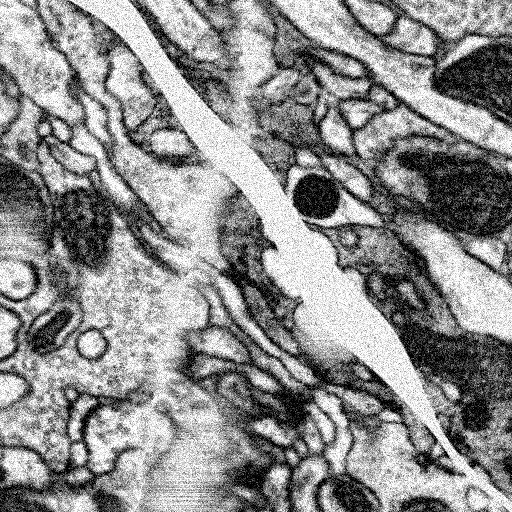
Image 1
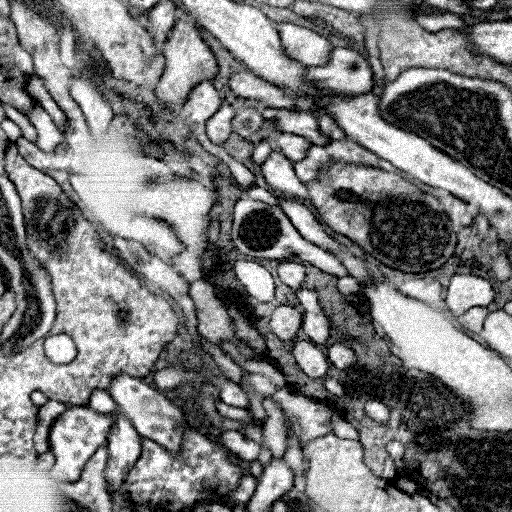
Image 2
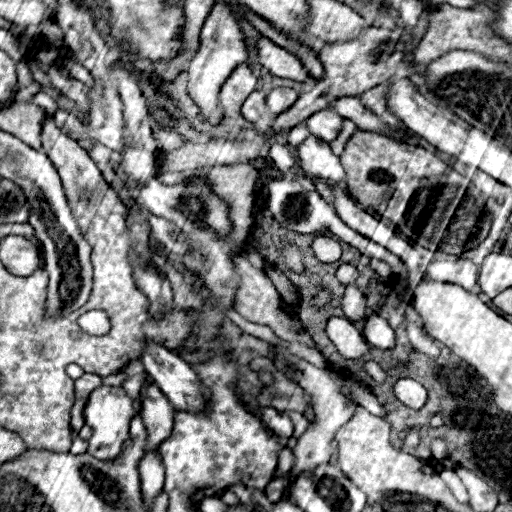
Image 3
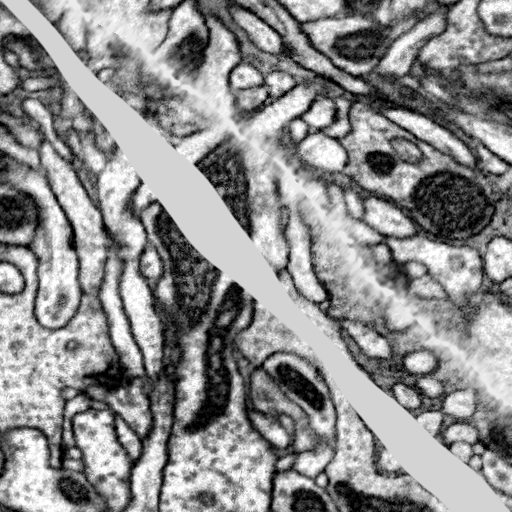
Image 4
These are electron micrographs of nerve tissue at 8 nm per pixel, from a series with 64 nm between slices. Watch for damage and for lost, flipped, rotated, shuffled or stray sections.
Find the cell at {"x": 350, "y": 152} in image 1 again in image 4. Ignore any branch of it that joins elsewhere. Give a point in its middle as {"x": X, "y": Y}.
{"x": 318, "y": 151}

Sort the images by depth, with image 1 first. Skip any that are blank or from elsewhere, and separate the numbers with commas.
1, 2, 3, 4

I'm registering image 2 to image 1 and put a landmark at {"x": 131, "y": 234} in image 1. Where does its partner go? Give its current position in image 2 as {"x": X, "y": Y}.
{"x": 102, "y": 234}

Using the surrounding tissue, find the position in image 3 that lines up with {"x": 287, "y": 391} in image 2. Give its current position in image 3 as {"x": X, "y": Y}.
{"x": 322, "y": 369}

